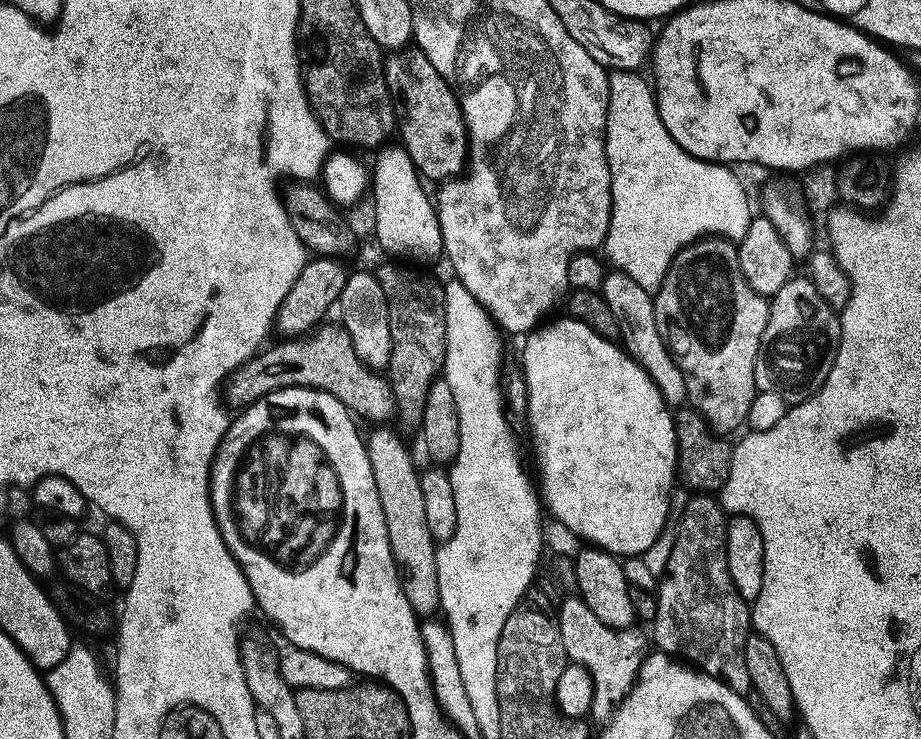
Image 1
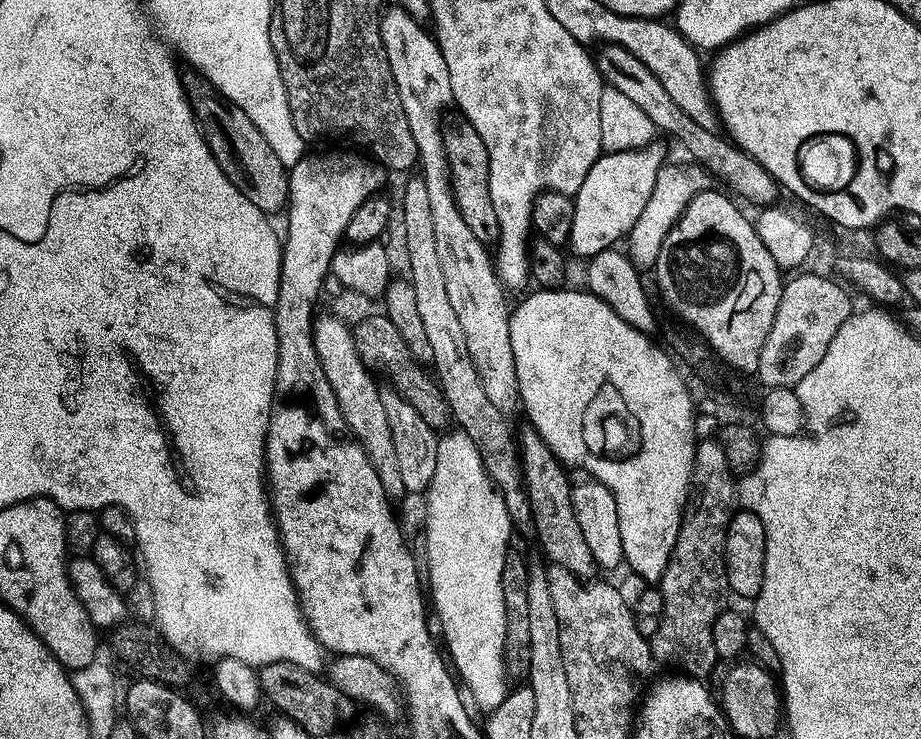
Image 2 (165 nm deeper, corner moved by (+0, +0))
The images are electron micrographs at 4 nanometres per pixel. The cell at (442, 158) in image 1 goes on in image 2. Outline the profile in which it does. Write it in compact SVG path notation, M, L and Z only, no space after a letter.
M465 120L459 123L452 128L449 127L444 136L456 205L474 236L484 245L492 246L499 241L501 227L498 224L498 214L495 213L490 193L489 151L486 150L485 142L472 124Z

